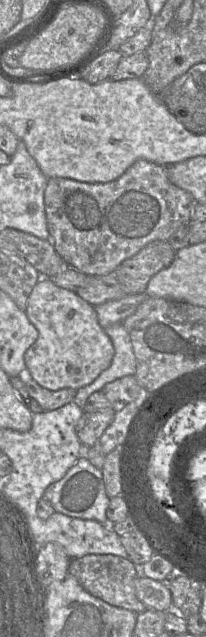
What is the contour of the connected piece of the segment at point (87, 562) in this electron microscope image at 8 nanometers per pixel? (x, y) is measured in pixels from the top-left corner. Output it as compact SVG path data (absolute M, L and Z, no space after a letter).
M90 554L80 558L71 559L68 573L76 578L78 583L91 595L106 603L133 611L137 614L147 610L135 593L135 580L137 578L137 566L128 558L116 555Z

